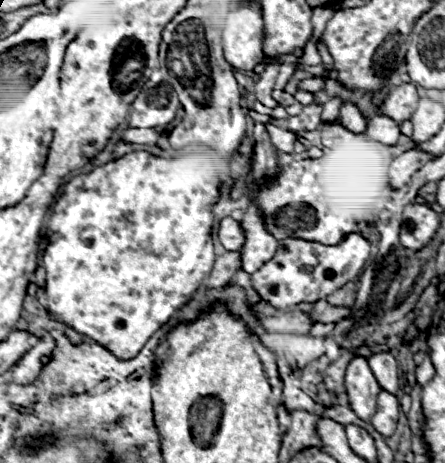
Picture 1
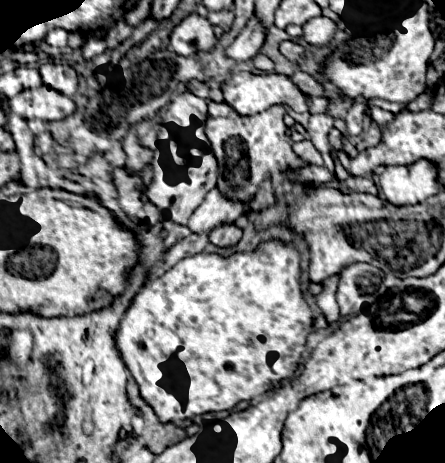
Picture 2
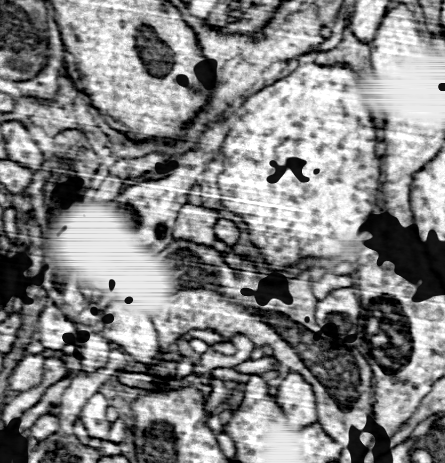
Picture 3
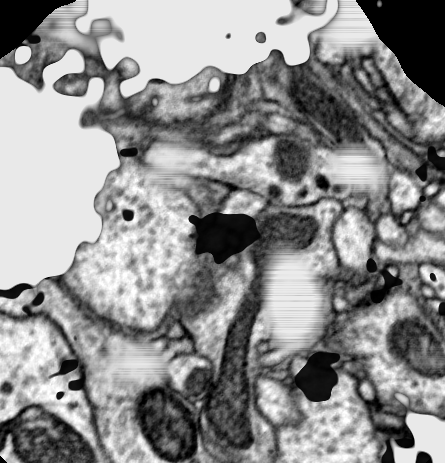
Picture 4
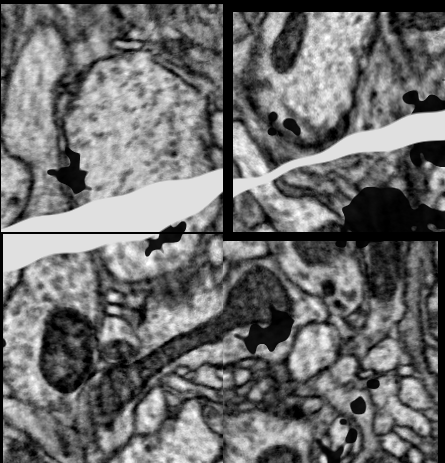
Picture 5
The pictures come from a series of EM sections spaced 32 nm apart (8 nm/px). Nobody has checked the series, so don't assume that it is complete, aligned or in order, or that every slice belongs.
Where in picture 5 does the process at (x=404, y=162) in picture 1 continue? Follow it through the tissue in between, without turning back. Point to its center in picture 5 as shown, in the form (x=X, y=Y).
(x=345, y=368)

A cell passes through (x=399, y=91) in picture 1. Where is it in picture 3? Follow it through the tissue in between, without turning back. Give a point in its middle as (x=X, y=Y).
(x=118, y=429)

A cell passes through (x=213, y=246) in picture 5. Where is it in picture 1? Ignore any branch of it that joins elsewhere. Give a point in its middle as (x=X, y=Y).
(x=230, y=235)

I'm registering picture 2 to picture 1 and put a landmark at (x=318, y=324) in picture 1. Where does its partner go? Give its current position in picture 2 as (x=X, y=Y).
(x=125, y=155)

